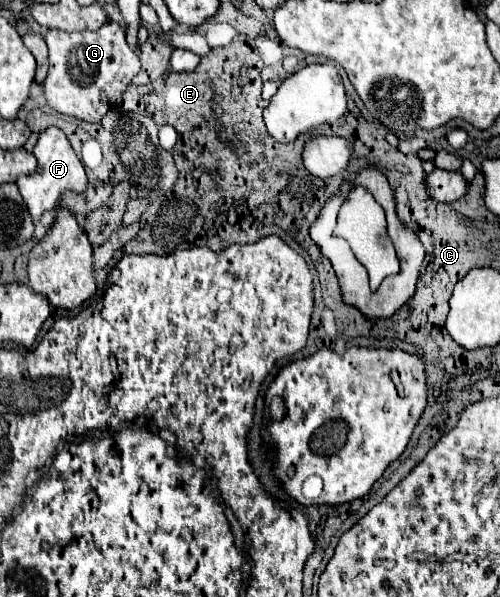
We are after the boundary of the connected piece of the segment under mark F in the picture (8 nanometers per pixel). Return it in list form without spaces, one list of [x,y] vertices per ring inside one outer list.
[[[46,128],[38,142],[36,142],[36,152],[34,152],[36,160],[38,160],[38,168],[34,174],[30,176],[20,176],[16,180],[16,186],[28,206],[28,212],[32,216],[32,220],[40,220],[40,216],[44,212],[50,212],[64,190],[74,190],[74,192],[84,192],[88,182],[86,182],[86,172],[84,172],[84,166],[80,162],[80,158],[76,156],[76,152],[72,150],[66,134],[60,130],[60,128]]]

